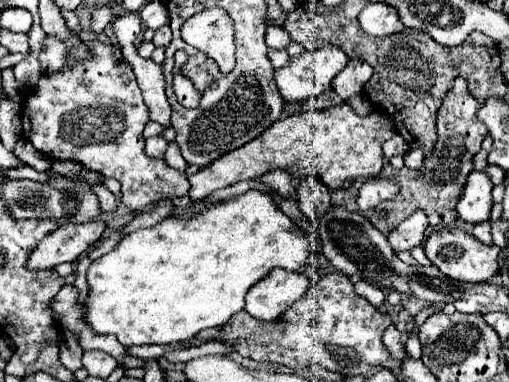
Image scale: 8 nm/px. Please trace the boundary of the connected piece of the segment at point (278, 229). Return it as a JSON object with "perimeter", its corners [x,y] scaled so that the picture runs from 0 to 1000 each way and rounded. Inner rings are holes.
{"perimeter":[[[491,497],[483,508],[452,518],[448,529],[424,529],[424,534],[417,534],[413,545],[405,545],[393,560],[381,560],[381,565],[334,565],[334,571],[318,576],[306,592],[275,597],[275,602],[251,613],[220,660],[212,660],[212,665],[196,670],[189,686],[181,686],[173,712],[169,712],[177,770],[173,770],[173,791],[169,791],[169,806],[165,806],[165,838],[181,859],[185,874],[224,874],[232,885],[232,895],[240,906],[248,906],[248,911],[251,906],[267,906],[267,901],[350,901],[350,895],[365,895],[377,880],[385,880],[393,864],[436,853],[440,843],[452,838],[456,822],[472,817],[479,806],[483,764],[495,754],[495,743],[503,743],[511,728],[519,728],[534,702],[550,696],[558,707],[582,712],[595,696],[613,691],[613,681],[617,681],[617,657],[609,644],[609,623],[593,602],[585,602],[578,592],[578,581],[562,560],[554,560],[554,550],[542,539],[534,513],[527,513],[523,503]]]}

